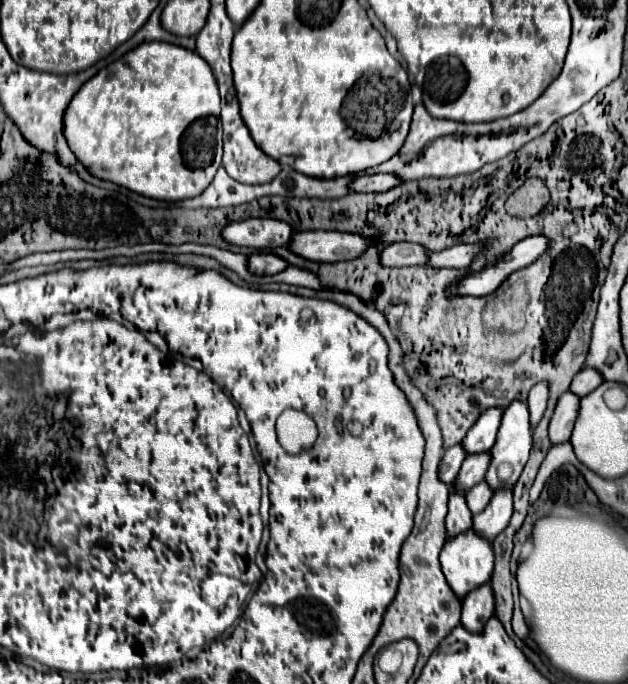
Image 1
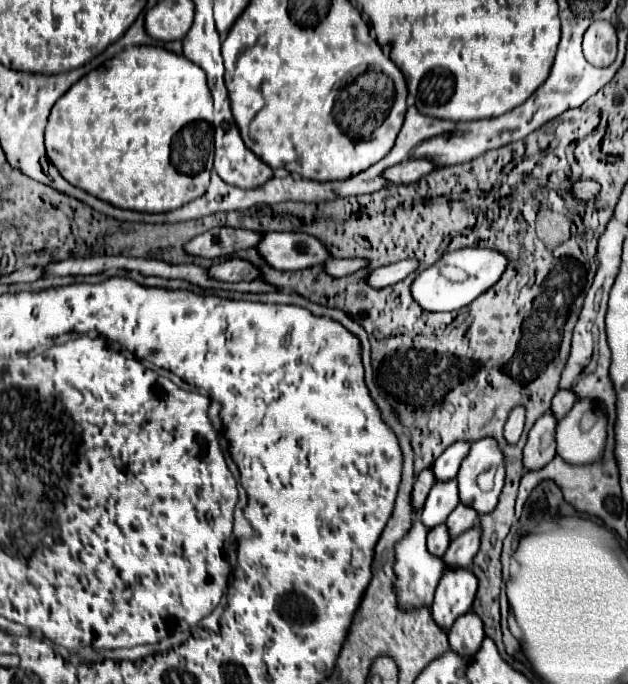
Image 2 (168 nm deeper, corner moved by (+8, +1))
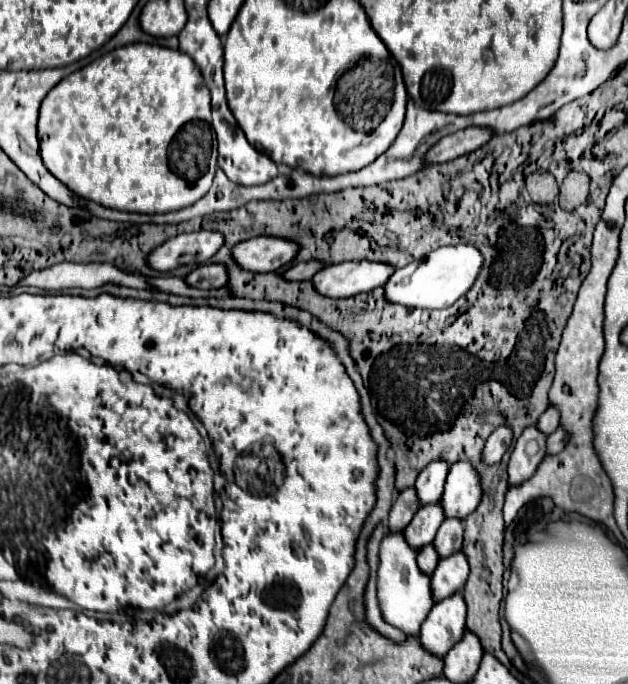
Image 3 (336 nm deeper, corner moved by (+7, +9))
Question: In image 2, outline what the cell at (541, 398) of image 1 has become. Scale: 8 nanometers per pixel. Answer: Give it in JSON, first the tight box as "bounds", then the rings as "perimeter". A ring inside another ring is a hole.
{"bounds":[503,407,525,445],"perimeter":[[[515,407],[505,423],[505,429],[503,429],[503,437],[507,443],[515,445],[523,433],[523,423],[525,423],[525,409],[523,407]]]}

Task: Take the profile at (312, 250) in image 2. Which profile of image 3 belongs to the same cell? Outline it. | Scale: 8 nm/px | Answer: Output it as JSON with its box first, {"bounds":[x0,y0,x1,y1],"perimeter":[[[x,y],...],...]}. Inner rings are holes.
{"bounds":[232,235,298,273],"perimeter":[[[258,235],[238,243],[232,255],[244,269],[254,273],[268,273],[292,263],[294,255],[298,255],[298,243],[282,237]]]}

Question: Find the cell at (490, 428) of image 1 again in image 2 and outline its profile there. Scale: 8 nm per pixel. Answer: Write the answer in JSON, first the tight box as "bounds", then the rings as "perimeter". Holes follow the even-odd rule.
{"bounds":[431,443,471,481],"perimeter":[[[455,443],[449,447],[431,467],[435,481],[451,481],[457,475],[457,467],[461,465],[461,459],[465,459],[465,451],[469,451],[469,447],[471,443]]]}

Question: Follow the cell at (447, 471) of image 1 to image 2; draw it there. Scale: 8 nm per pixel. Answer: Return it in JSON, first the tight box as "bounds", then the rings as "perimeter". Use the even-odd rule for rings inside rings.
{"bounds":[411,469,435,511],"perimeter":[[[425,469],[417,475],[417,481],[413,485],[413,491],[411,491],[411,505],[413,505],[413,511],[421,511],[423,505],[425,505],[425,499],[427,499],[427,493],[429,489],[433,487],[435,479],[433,479],[433,471],[431,469]]]}

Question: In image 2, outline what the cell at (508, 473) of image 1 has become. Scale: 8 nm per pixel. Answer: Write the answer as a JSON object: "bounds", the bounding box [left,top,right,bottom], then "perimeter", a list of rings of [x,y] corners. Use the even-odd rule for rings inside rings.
{"bounds":[455,439,505,515],"perimeter":[[[481,439],[481,441],[473,443],[467,457],[463,459],[455,479],[457,479],[457,487],[459,487],[459,503],[475,509],[479,515],[491,513],[497,505],[499,493],[503,487],[503,479],[505,479],[503,455],[501,455],[497,443],[493,443],[493,439]]]}

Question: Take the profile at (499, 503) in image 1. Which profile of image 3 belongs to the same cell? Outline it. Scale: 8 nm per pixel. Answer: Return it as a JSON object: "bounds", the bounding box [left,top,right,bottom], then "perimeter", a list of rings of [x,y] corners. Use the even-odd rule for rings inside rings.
{"bounds":[432,551,468,601],"perimeter":[[[456,551],[454,555],[448,555],[446,559],[440,559],[434,575],[432,575],[432,591],[434,601],[446,599],[452,593],[460,591],[468,577],[468,559],[462,551]]]}

